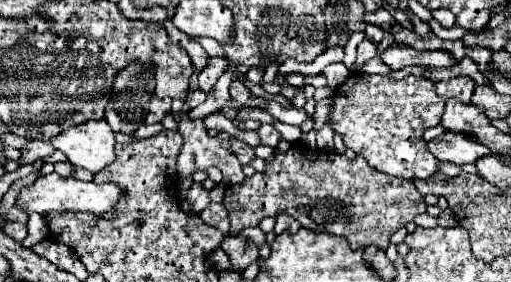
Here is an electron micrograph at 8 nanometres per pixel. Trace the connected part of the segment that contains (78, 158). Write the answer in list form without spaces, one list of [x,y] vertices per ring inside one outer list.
[[[104,119],[66,129],[52,137],[50,143],[54,149],[62,151],[72,165],[84,167],[92,173],[102,171],[116,159],[114,131]]]

